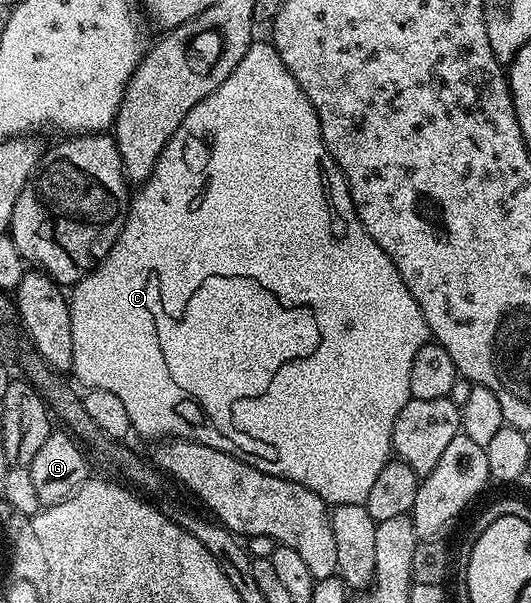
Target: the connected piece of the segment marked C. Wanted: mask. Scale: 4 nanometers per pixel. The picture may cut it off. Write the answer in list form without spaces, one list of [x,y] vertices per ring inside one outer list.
[[[254,46],[247,50],[247,54],[243,54],[243,62],[239,62],[239,66],[235,66],[235,70],[231,70],[231,74],[227,74],[223,86],[219,86],[219,90],[207,94],[207,98],[203,98],[203,102],[199,102],[199,106],[195,106],[195,110],[191,110],[191,114],[187,114],[187,118],[183,118],[179,130],[175,130],[175,134],[169,139],[163,154],[157,160],[157,165],[153,167],[153,173],[149,175],[149,179],[144,184],[140,185],[138,192],[141,193],[138,196],[136,193],[132,197],[129,213],[125,215],[125,226],[121,229],[121,235],[114,242],[112,250],[102,258],[100,264],[93,271],[87,273],[78,284],[72,285],[71,295],[68,297],[69,313],[71,314],[71,342],[73,343],[72,375],[77,375],[78,382],[85,384],[86,389],[98,388],[117,395],[119,402],[123,402],[123,406],[127,406],[127,418],[131,418],[132,431],[146,436],[147,439],[153,440],[152,442],[161,442],[166,438],[172,438],[211,446],[215,450],[223,450],[227,454],[255,466],[255,470],[290,480],[315,494],[319,494],[319,498],[323,498],[330,506],[364,504],[367,494],[371,494],[371,486],[375,482],[375,478],[379,478],[379,470],[383,470],[383,466],[391,459],[393,452],[391,430],[395,426],[395,418],[399,418],[399,410],[403,410],[403,406],[407,406],[407,402],[411,399],[409,387],[411,386],[413,356],[419,354],[419,350],[424,344],[430,343],[431,337],[425,319],[419,314],[414,314],[417,303],[411,290],[407,290],[403,278],[397,276],[395,262],[391,262],[387,258],[387,254],[381,251],[379,245],[372,243],[371,234],[367,234],[363,222],[353,218],[356,217],[357,211],[349,199],[349,184],[343,179],[341,168],[323,142],[321,123],[307,98],[307,94],[303,94],[299,82],[295,82],[295,78],[287,70],[287,66],[283,66],[283,58],[279,58],[276,48]]]

